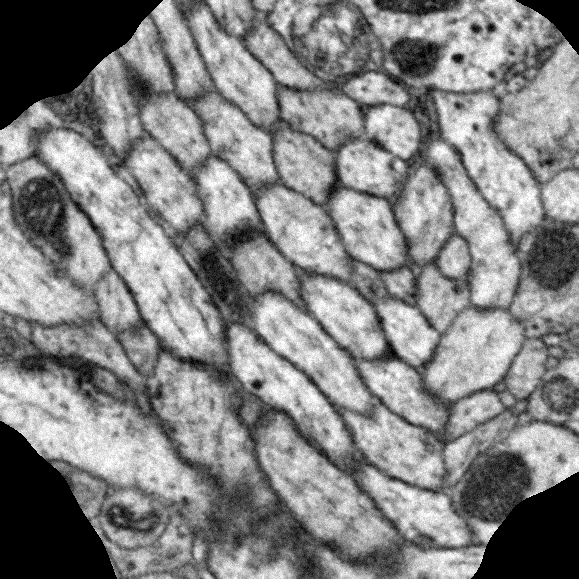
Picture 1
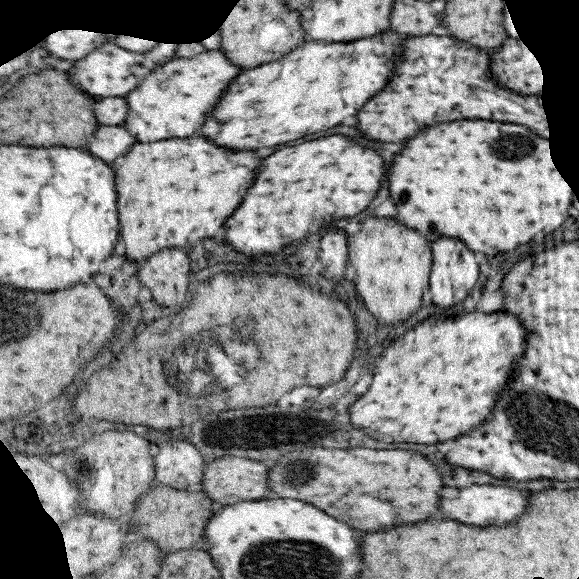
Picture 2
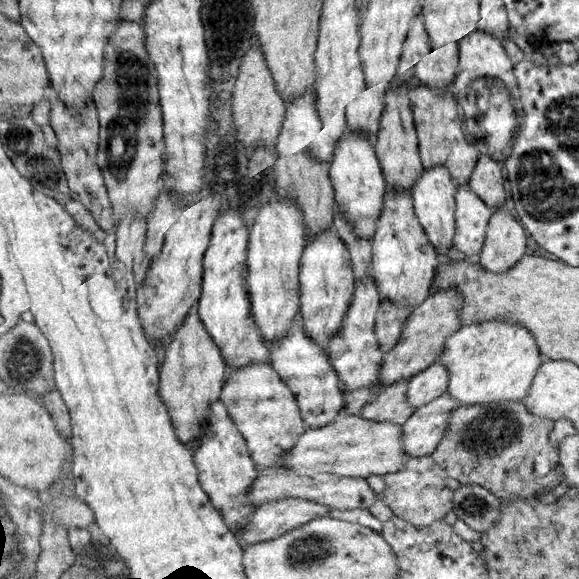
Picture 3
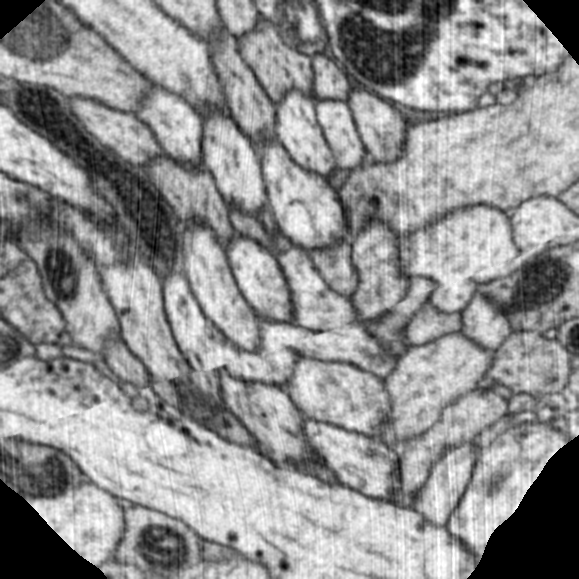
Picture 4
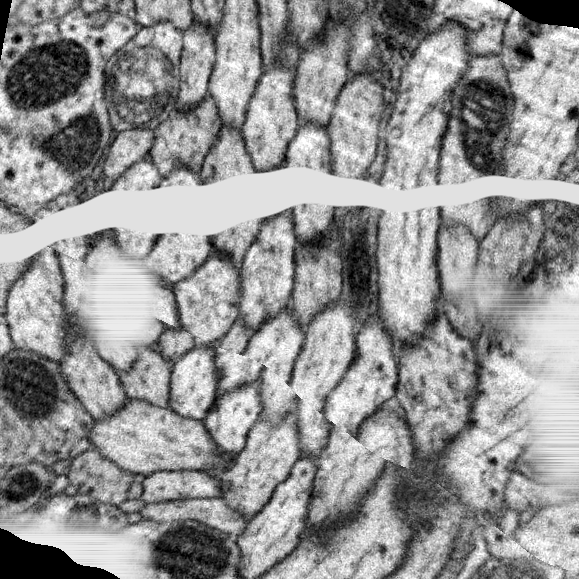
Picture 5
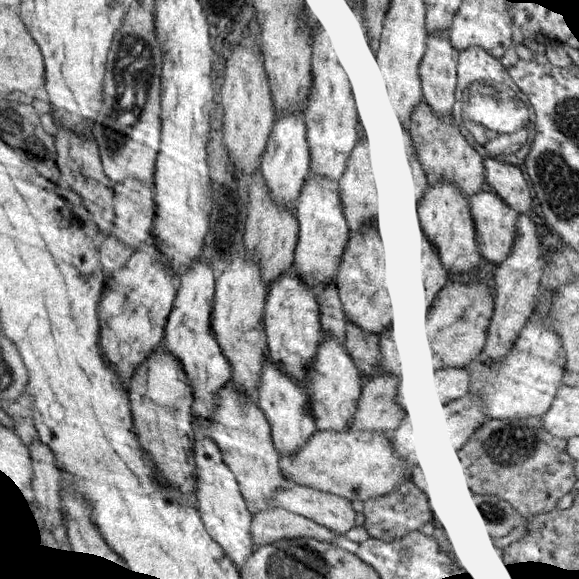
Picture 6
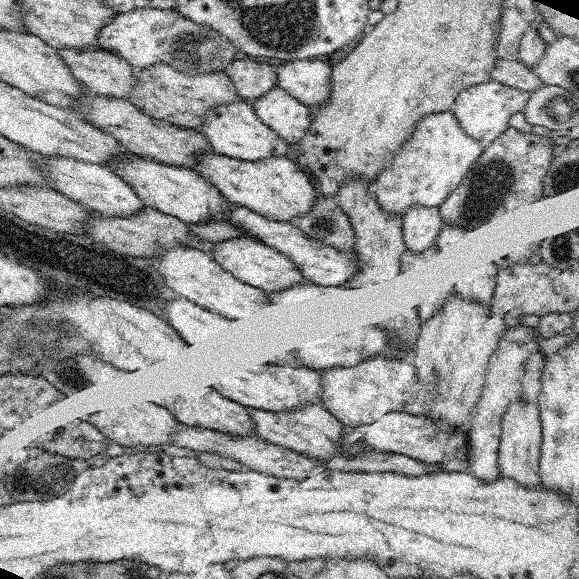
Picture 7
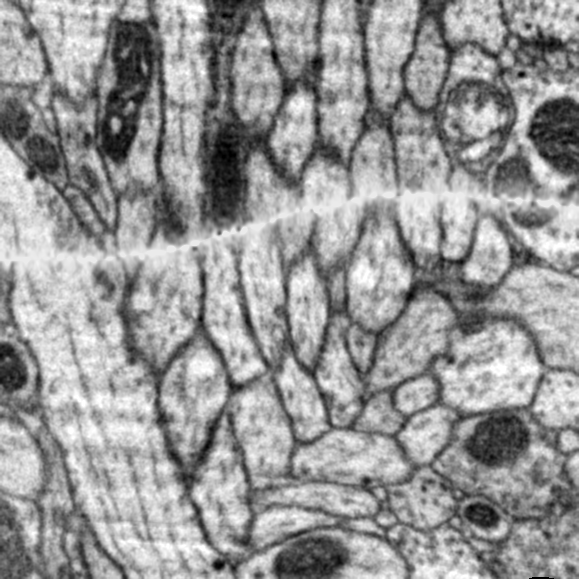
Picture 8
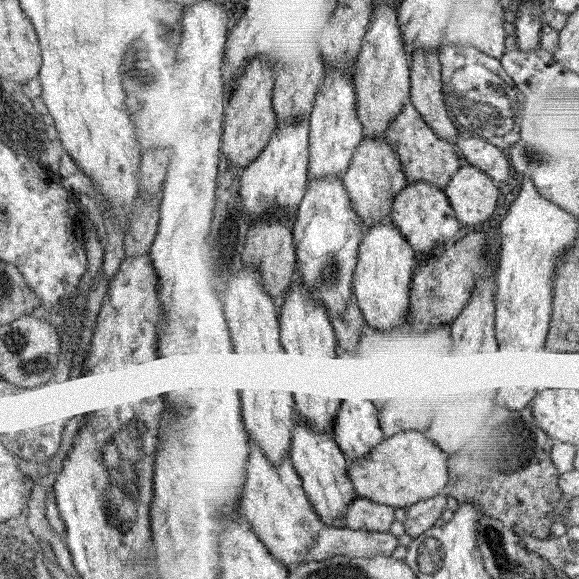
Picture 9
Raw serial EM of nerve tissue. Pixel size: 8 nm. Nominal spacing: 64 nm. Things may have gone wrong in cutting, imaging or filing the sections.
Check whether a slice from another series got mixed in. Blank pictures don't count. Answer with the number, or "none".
2

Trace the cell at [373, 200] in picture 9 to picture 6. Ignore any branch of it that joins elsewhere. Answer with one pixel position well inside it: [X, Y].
[366, 190]

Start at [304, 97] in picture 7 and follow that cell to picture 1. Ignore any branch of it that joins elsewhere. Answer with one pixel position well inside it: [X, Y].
[495, 275]

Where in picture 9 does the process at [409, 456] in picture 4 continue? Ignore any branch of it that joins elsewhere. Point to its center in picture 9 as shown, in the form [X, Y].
[365, 514]

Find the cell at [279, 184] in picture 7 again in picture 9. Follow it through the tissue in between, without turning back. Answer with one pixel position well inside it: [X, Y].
[385, 271]

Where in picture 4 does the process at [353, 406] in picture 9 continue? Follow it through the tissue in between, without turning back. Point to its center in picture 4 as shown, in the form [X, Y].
[320, 307]

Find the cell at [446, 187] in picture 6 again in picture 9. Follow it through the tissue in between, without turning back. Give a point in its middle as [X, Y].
[422, 211]

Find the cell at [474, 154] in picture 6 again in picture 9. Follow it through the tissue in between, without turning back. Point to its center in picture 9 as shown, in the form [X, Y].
[429, 158]

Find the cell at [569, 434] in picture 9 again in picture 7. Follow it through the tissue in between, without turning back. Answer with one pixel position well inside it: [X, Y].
[485, 108]

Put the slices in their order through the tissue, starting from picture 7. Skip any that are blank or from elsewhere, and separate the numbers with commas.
7, 4, 3, 8, 6, 5, 1, 9

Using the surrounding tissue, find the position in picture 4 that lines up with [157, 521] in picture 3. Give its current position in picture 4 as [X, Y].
[361, 553]

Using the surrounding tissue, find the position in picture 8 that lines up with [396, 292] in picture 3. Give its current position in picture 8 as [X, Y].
[368, 306]

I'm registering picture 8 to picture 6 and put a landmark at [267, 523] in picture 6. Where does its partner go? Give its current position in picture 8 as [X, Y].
[277, 522]

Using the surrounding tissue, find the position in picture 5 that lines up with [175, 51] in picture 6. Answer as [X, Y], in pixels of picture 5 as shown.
[443, 86]

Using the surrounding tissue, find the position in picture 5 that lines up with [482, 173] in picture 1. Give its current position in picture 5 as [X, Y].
[47, 279]

